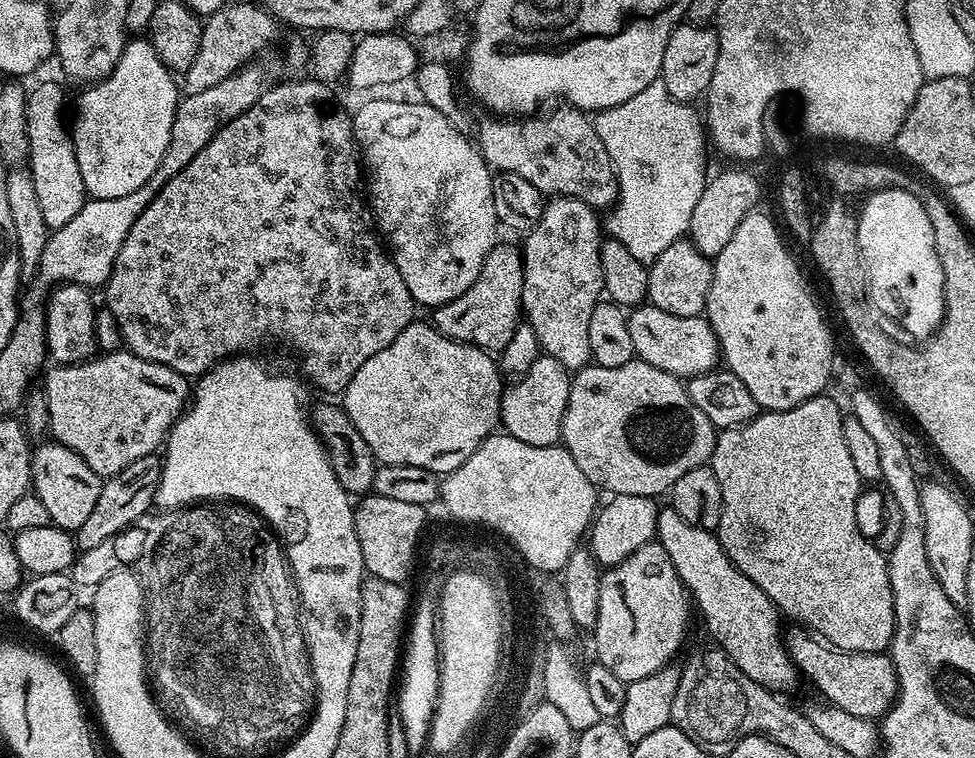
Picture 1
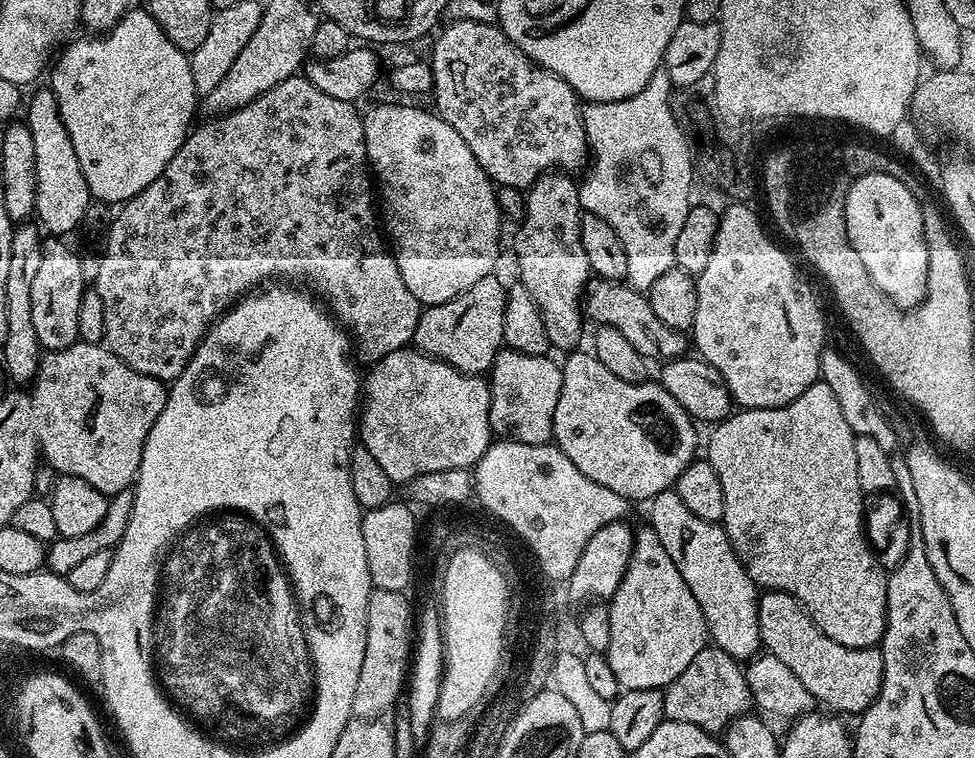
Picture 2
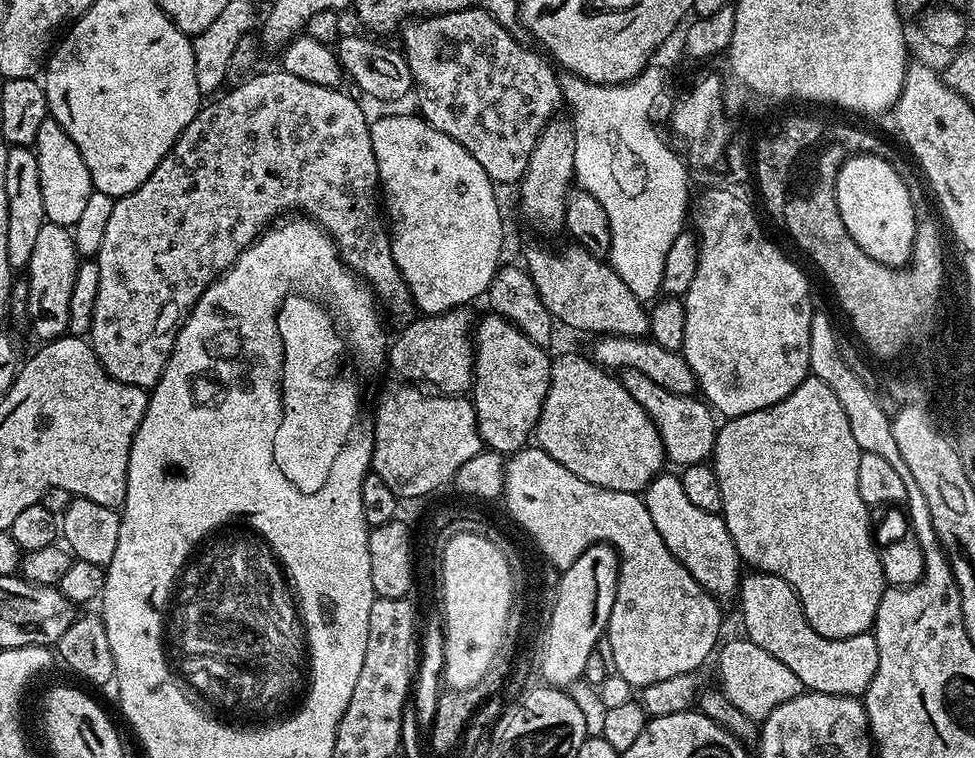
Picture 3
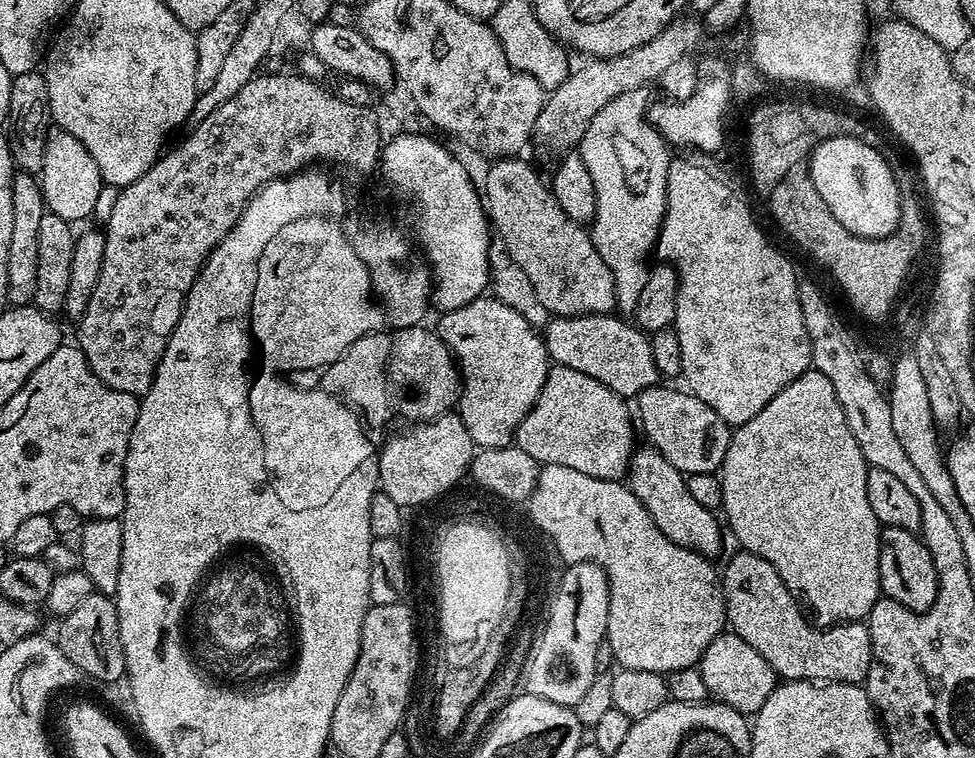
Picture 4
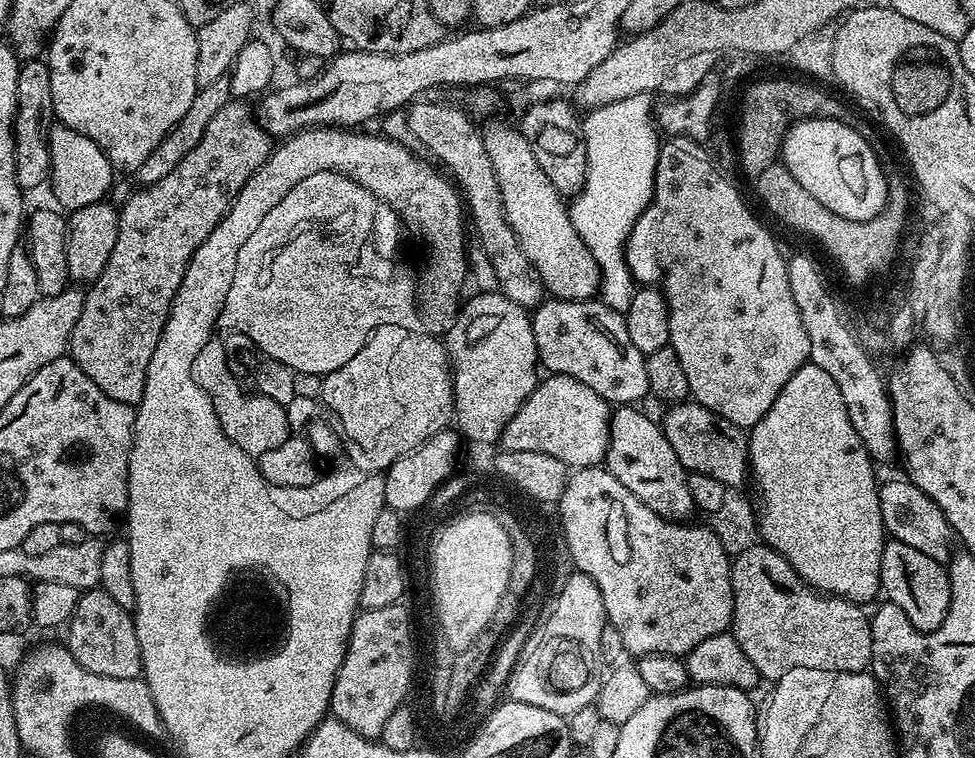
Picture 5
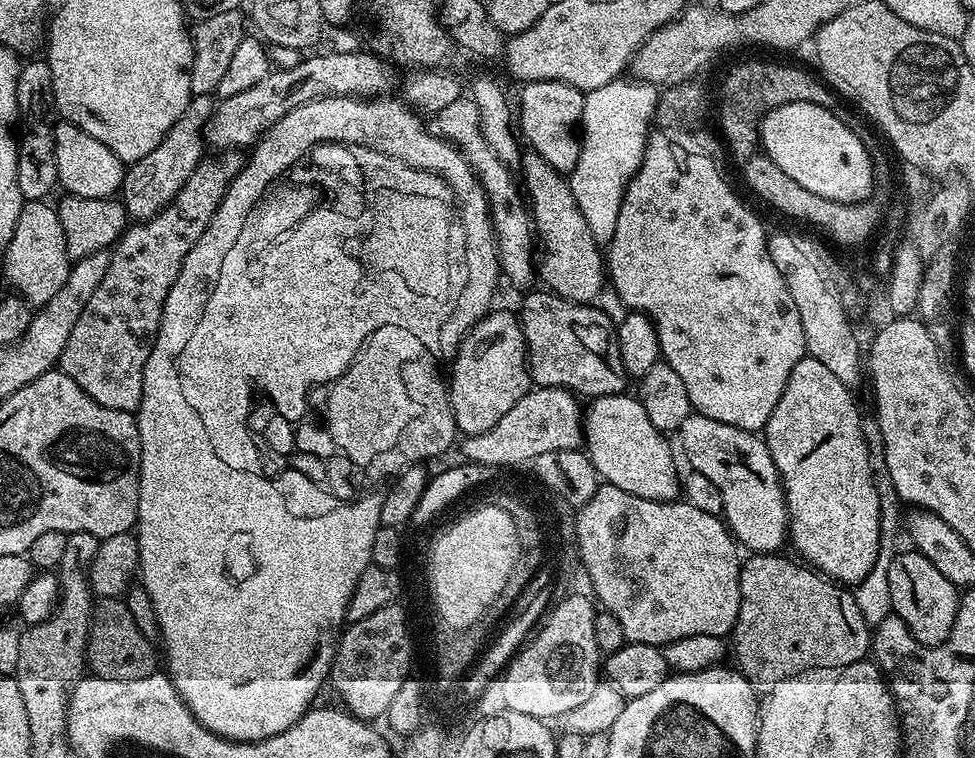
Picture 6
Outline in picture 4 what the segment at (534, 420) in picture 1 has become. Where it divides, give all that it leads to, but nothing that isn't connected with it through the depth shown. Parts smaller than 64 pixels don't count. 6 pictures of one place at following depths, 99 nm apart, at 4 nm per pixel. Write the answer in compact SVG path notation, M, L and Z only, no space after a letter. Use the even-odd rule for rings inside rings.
M483 294L467 302L458 309L452 309L440 316L440 328L438 327L438 335L444 339L444 345L452 351L457 368L460 369L460 399L458 401L458 415L460 420L466 426L466 434L470 434L473 445L477 449L481 448L506 448L509 447L516 439L516 431L522 422L522 418L526 418L526 414L530 414L530 410L534 406L534 402L538 398L538 394L542 394L542 386L548 377L550 361L548 359L548 351L544 345L544 337L530 322L526 322L526 318L522 318L522 314L518 314L518 310L510 310L510 306L506 306L506 302L497 300L491 294Z

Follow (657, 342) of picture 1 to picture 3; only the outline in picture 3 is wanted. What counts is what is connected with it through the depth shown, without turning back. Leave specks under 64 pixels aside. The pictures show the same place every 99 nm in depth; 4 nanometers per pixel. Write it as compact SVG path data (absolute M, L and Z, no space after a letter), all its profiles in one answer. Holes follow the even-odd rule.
M578 243L569 245L569 248L552 249L544 244L532 244L525 250L522 261L553 321L561 320L576 332L647 337L649 309L645 301L627 289L607 259L590 254Z

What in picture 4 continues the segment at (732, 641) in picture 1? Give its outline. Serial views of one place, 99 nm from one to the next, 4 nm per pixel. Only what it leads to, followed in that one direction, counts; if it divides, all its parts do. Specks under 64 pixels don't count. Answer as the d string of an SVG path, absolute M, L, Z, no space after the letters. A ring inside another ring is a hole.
M640 446L633 451L626 473L626 483L629 490L638 498L638 502L646 506L650 518L654 518L654 526L658 526L658 530L662 530L662 534L666 534L670 542L678 546L686 546L703 556L716 558L720 547L724 544L725 536L717 513L706 510L706 506L701 506L691 496L690 486L684 473L670 466L670 462L662 458L658 449Z

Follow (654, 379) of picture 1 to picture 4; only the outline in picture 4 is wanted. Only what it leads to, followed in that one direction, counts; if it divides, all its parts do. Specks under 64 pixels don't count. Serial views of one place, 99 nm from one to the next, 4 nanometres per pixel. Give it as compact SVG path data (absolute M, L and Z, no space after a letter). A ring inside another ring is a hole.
M557 364L549 367L548 377L542 386L542 394L538 394L538 398L534 402L534 406L530 410L530 414L526 414L526 418L522 418L522 422L516 431L515 447L526 450L526 454L530 454L530 458L534 458L537 464L543 466L545 464L557 464L558 466L566 466L570 470L578 470L578 474L586 474L590 478L602 478L603 480L620 480L627 473L628 464L632 460L632 453L637 447L638 441L632 433L632 424L634 428L634 416L626 405L625 397L614 394L614 390L610 390L606 386L602 386L602 382L598 382L595 378L590 378L590 374L582 374L582 370L570 370L570 366L562 366Z

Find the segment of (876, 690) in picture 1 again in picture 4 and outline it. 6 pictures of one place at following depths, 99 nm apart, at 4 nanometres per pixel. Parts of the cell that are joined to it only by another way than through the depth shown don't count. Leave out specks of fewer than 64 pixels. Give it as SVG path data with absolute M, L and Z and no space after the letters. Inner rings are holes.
M736 550L736 553L729 558L728 565L722 568L720 589L724 591L724 614L727 627L736 632L738 638L742 638L742 642L750 642L750 646L754 646L754 650L758 650L758 654L762 654L762 658L766 658L766 662L770 662L770 666L776 671L777 677L784 680L829 680L830 682L846 682L847 684L858 685L863 685L867 681L870 662L872 661L872 643L870 642L867 623L853 622L851 624L834 624L830 628L817 628L815 624L810 622L809 617L805 615L800 605L796 603L796 599L792 597L790 590L786 590L782 578L778 578L778 570L774 570L774 566L770 566L770 562L766 562L766 558L758 558L758 554Z

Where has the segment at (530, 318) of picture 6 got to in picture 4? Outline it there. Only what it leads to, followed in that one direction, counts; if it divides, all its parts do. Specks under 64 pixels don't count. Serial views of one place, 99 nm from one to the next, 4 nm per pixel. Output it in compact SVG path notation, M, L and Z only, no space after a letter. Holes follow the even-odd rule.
M619 315L552 316L542 335L548 359L553 365L582 370L582 374L590 374L590 378L614 390L614 394L634 398L642 390L655 388L661 383L658 366L654 366L654 354L650 354L649 337L635 323Z

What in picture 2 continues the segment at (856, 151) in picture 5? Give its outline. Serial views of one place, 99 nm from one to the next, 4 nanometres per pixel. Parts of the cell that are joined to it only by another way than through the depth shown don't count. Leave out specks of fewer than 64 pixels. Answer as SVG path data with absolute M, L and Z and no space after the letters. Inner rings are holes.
M874 172L865 176L855 177L849 186L848 197L845 200L846 234L854 250L862 258L869 278L878 290L886 295L903 310L915 308L924 300L927 292L928 255L924 241L924 223L922 210L914 195L898 178L890 174Z

